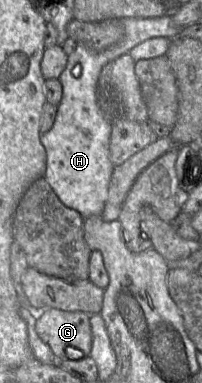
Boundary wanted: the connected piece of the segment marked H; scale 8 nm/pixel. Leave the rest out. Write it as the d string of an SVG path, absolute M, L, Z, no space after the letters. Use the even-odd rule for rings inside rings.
M169 16L154 18L123 18L124 36L116 44L97 52L83 43L68 55L67 65L58 78L63 87L62 100L52 128L40 141L46 150L43 178L60 201L84 218L101 216L115 166L110 159L110 136L113 121L108 120L97 101L97 85L102 68L146 40L157 37L178 37L182 31Z

